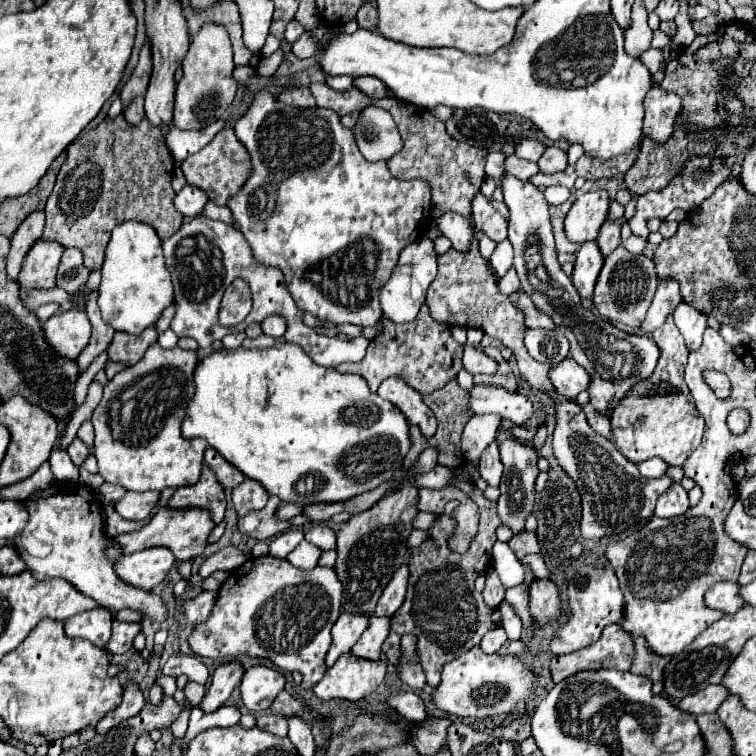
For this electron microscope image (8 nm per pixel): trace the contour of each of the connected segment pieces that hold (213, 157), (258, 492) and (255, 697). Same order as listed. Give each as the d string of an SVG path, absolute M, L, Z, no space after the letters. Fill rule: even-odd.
M225 126L205 148L201 148L197 154L189 156L183 166L181 166L187 184L201 188L209 200L217 204L227 204L227 200L241 190L245 180L249 178L251 164L249 164L249 154L247 150L239 144L235 132L231 126Z
M245 480L241 486L233 490L233 506L237 510L237 516L245 516L253 510L261 510L269 500L269 494L261 488L255 480Z
M253 666L243 674L241 698L249 712L265 712L285 688L285 676L269 666Z

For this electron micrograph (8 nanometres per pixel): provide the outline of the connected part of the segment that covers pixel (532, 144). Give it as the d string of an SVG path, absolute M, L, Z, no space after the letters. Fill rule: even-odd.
M523 140L525 144L519 144L517 148L515 148L515 154L519 156L519 158L525 158L525 160L529 160L529 162L537 162L539 158L541 158L541 154L545 152L545 144L541 144L539 140Z

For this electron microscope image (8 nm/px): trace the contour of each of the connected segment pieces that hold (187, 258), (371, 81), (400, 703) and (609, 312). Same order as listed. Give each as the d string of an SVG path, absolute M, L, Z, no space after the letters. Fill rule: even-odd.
M197 216L189 224L183 224L167 242L163 242L163 252L175 286L175 318L171 320L171 330L177 336L189 336L197 340L199 348L211 348L215 340L221 340L231 332L243 332L251 322L261 322L265 316L283 314L287 318L287 332L279 338L279 342L299 344L315 364L337 368L343 362L361 362L365 358L365 350L369 346L369 340L365 336L349 342L339 336L317 334L313 328L303 324L303 312L289 296L283 272L257 264L249 244L243 240L237 228L225 222L209 220L205 216ZM237 276L251 286L253 310L241 324L225 328L221 324L215 324L215 310L219 310L223 292Z
M373 76L355 78L355 80L353 80L353 86L359 88L361 92L365 92L365 96L369 96L371 100L385 98L385 92L387 92L387 86L385 86L379 78L373 78Z
M399 692L399 694L391 694L387 698L387 706L393 708L395 712L399 712L403 718L411 720L411 722L421 722L425 720L425 704L421 700L419 694L415 692Z
M619 246L605 258L605 266L597 278L597 286L593 292L593 306L597 308L597 312L601 314L603 320L607 320L611 324L625 324L625 326L637 328L647 314L647 308L649 308L655 288L657 288L657 282L659 280L655 274L653 260L649 260L643 254L633 256L623 246Z

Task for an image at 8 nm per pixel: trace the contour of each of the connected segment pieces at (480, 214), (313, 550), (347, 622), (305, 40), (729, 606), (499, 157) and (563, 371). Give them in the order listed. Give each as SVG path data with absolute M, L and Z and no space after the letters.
M477 194L471 200L471 220L475 222L475 228L487 234L491 240L501 242L507 238L509 212L503 202L495 202L483 194Z
M303 540L289 556L287 560L295 566L295 568L303 568L303 570L311 570L317 566L317 560L321 556L321 550L313 544L309 544L307 540Z
M341 614L337 618L337 622L331 630L333 642L331 642L331 648L325 658L327 668L331 668L341 654L351 652L351 648L355 646L355 642L359 640L363 630L367 628L367 622L369 622L369 618L363 614Z
M301 36L293 46L291 46L291 52L297 56L297 58L311 58L315 54L315 44L309 40L309 36Z
M737 582L713 584L705 594L705 604L713 610L721 610L725 614L735 614L743 606L743 600L739 596L739 584Z
M499 150L489 152L489 156L487 156L487 166L485 166L487 176L493 176L495 180L503 178L503 176L505 176L505 174L503 174L503 160L505 160L505 154L503 154L503 152L499 152Z
M567 358L565 362L559 362L551 368L551 384L557 394L565 398L575 398L579 392L587 390L589 374L573 358Z

